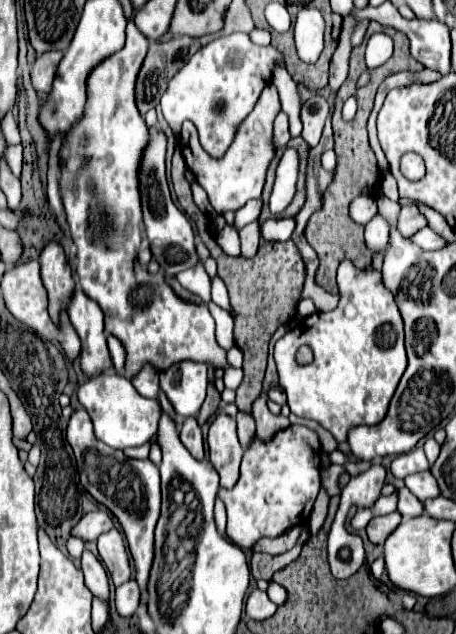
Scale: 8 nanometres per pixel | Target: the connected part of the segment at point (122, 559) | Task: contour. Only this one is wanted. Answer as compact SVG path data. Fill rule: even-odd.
M112 529L98 537L98 553L116 587L132 577L128 547L124 543L124 535L118 529Z

